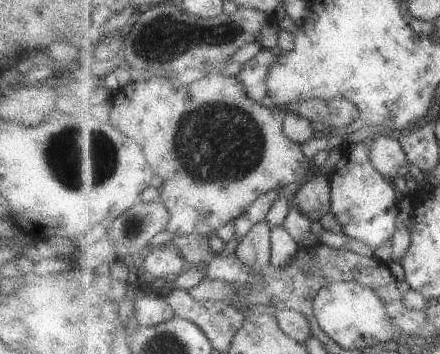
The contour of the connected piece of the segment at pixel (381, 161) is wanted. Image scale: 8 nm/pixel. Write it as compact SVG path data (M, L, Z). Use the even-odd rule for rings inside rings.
M374 135L370 145L370 157L373 166L381 174L392 180L396 176L410 178L409 164L411 161L400 143L400 139L393 139L387 135Z

